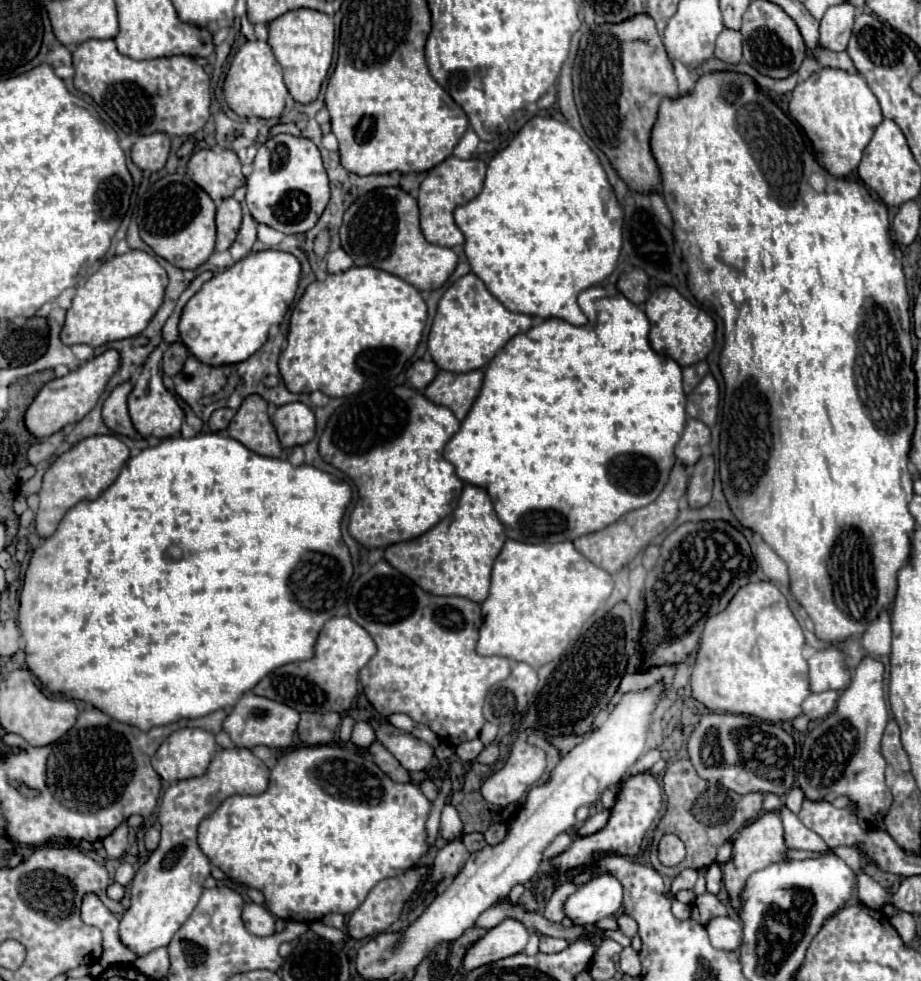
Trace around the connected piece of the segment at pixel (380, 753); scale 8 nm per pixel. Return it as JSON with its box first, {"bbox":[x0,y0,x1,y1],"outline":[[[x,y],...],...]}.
{"bbox":[368,740,410,782],"outline":[[[374,740],[368,750],[370,750],[372,760],[380,766],[380,770],[382,770],[384,774],[388,774],[388,776],[390,776],[392,780],[396,780],[396,782],[410,782],[408,772],[396,762],[396,758],[394,758],[378,740]]]}

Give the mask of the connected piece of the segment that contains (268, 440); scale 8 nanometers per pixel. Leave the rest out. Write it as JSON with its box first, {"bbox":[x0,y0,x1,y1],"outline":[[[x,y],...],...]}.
{"bbox":[226,398,282,458],"outline":[[[246,398],[230,422],[226,434],[260,456],[280,458],[282,446],[266,410],[268,404],[262,398]]]}

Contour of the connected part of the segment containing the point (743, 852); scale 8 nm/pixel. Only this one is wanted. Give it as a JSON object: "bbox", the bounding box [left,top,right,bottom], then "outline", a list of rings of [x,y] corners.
{"bbox":[724,812,786,908],"outline":[[[764,812],[752,824],[744,826],[738,832],[738,836],[734,838],[734,846],[732,846],[732,856],[730,856],[730,860],[726,862],[726,868],[724,868],[724,886],[730,894],[730,904],[734,908],[740,906],[738,894],[740,894],[746,878],[752,872],[758,872],[758,870],[762,870],[764,866],[768,866],[772,862],[784,860],[784,856],[782,856],[784,850],[786,850],[786,846],[784,846],[784,838],[782,838],[782,820],[776,812]]]}

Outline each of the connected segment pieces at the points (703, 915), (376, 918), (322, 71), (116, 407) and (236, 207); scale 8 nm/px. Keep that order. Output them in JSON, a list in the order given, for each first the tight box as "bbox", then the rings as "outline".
[{"bbox":[692,892,728,924],"outline":[[[704,892],[702,896],[696,896],[696,900],[692,904],[692,918],[698,920],[700,924],[708,924],[710,918],[726,916],[726,914],[728,914],[726,906],[710,892]]]},{"bbox":[348,866,428,940],"outline":[[[418,866],[418,868],[412,868],[412,870],[408,870],[408,872],[404,872],[404,874],[396,876],[396,878],[388,878],[388,880],[376,884],[376,886],[370,890],[368,898],[362,902],[362,906],[350,916],[350,920],[348,920],[348,934],[350,934],[352,938],[362,940],[362,938],[376,936],[376,934],[384,932],[394,920],[398,920],[398,916],[400,916],[400,912],[402,912],[402,906],[410,900],[410,896],[412,896],[412,894],[416,892],[416,888],[420,886],[420,876],[426,878],[426,874],[428,874],[428,870],[422,868],[422,866]]]},{"bbox":[268,10,334,104],"outline":[[[290,10],[280,18],[272,20],[268,26],[268,44],[274,50],[276,60],[284,70],[284,84],[290,96],[300,104],[310,104],[316,100],[320,86],[328,74],[334,54],[334,22],[330,16],[318,10]]]},{"bbox":[102,380,136,438],"outline":[[[130,380],[118,384],[112,390],[112,394],[106,398],[104,408],[102,408],[104,424],[112,432],[124,434],[124,436],[130,436],[130,438],[134,438],[134,434],[136,434],[132,420],[130,420],[130,414],[128,414],[128,396],[130,396],[132,388],[134,388],[134,384]]]},{"bbox":[216,198,242,252],"outline":[[[226,198],[218,210],[216,210],[216,226],[218,226],[218,236],[216,236],[216,252],[228,250],[238,234],[242,222],[242,210],[240,204],[234,198]]]}]

